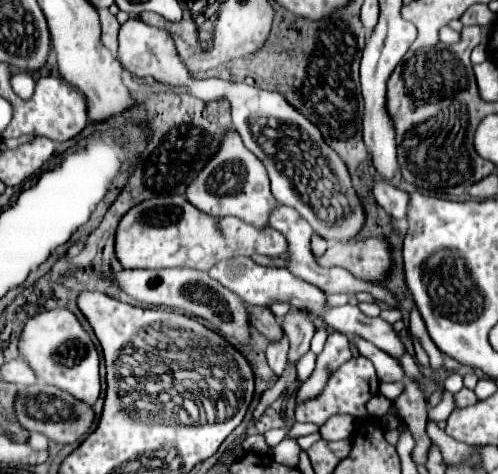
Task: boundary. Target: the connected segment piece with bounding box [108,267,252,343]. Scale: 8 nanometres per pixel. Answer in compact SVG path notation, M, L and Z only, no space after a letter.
M172 267L172 269L128 269L120 273L110 273L108 281L118 285L124 293L128 293L132 299L156 305L156 307L170 307L200 319L206 319L222 337L234 337L238 343L250 343L250 321L248 321L248 307L246 303L236 297L236 293L230 293L230 289L224 289L216 279L212 279L206 271L198 269L184 269L184 267Z

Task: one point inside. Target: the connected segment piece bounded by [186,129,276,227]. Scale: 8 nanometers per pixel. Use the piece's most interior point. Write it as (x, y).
(235, 182)

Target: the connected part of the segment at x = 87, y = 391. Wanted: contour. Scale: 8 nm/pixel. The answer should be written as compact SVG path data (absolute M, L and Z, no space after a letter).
M68 309L42 311L28 319L24 325L18 351L32 367L36 377L46 383L72 393L78 401L96 401L100 395L100 375L98 375L98 351L90 335L82 329L80 321Z

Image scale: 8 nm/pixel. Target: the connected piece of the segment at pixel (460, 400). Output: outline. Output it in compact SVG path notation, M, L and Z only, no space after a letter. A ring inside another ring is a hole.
M462 389L462 391L458 391L458 393L454 393L454 405L460 409L460 407L468 407L468 405L474 405L478 401L478 397L476 397L476 393L474 391L470 391L470 389Z

